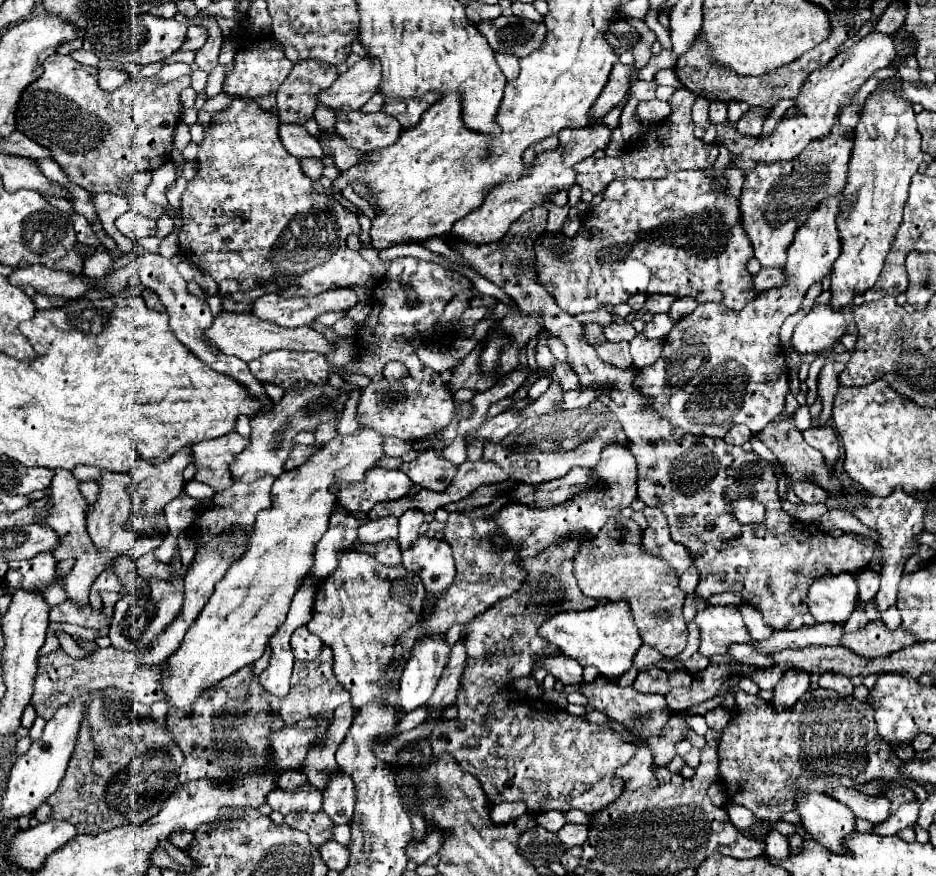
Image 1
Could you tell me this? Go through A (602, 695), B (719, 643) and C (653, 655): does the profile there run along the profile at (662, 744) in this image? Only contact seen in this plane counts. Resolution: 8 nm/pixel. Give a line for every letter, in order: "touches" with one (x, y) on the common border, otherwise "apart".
A: touches (660, 728)
B: apart
C: apart

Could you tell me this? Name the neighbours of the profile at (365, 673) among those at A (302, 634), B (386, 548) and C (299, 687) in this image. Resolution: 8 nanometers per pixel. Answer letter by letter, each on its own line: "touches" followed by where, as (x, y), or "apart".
A: touches (315, 634)
B: touches (376, 558)
C: touches (334, 672)

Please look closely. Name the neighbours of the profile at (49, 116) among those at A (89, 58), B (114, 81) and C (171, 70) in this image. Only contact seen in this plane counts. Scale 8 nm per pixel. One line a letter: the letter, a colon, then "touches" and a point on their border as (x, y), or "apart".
A: touches (80, 62)
B: touches (107, 89)
C: touches (172, 80)

